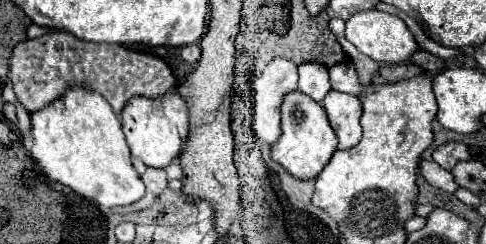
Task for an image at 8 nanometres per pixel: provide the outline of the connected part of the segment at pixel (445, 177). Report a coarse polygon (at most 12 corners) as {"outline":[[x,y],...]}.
{"outline":[[421,162],[429,184],[445,192],[459,186],[453,174],[437,162]]}

